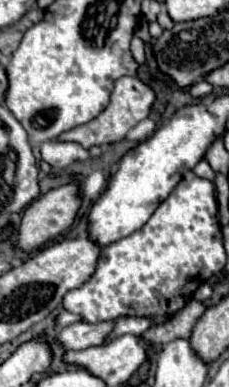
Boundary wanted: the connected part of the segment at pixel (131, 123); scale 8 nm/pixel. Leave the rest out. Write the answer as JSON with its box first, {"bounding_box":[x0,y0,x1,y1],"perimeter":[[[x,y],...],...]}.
{"bounding_box":[57,77,155,149],"perimeter":[[[119,77],[115,81],[115,87],[111,91],[111,99],[109,105],[89,123],[79,125],[71,131],[65,131],[57,137],[57,141],[75,141],[79,145],[83,145],[85,149],[93,147],[93,145],[103,145],[103,143],[115,143],[121,141],[131,127],[135,127],[141,119],[145,119],[151,111],[151,105],[155,101],[155,93],[151,87],[147,87],[145,83],[141,83],[137,77]]]}

